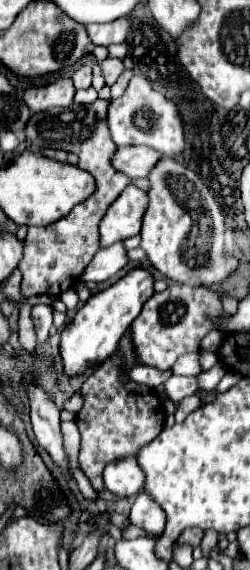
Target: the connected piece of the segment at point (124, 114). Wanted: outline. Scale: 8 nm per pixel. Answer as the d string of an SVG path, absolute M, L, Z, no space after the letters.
M133 76L123 96L111 98L107 108L107 124L109 124L109 134L117 146L145 144L165 156L175 156L185 146L183 126L177 114L177 106L159 92L155 92L149 80L143 76Z

